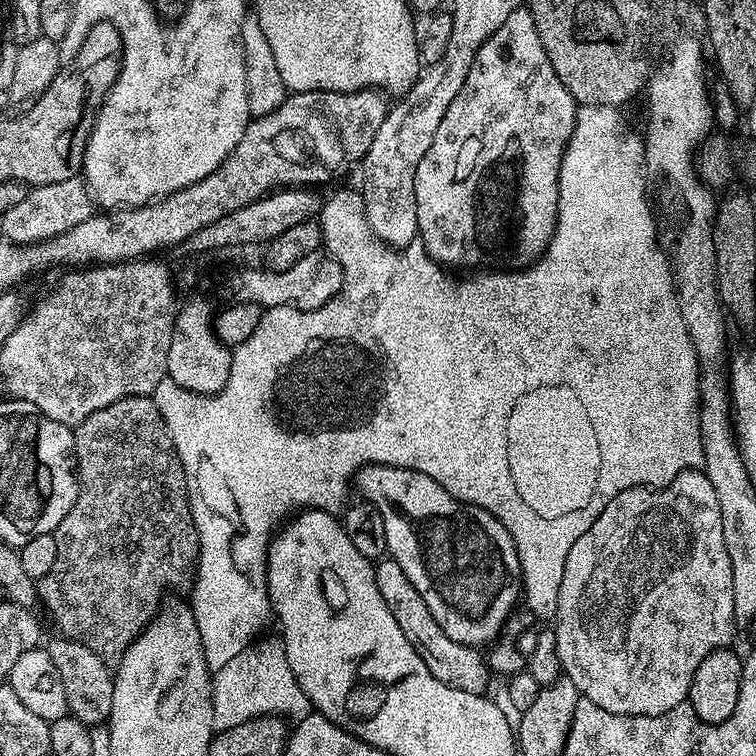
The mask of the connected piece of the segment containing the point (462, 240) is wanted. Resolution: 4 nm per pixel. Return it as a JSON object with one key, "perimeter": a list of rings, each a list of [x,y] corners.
{"perimeter":[[[527,7],[519,8],[514,14],[510,14],[510,18],[506,18],[506,22],[502,22],[502,26],[498,26],[498,30],[494,30],[494,34],[490,34],[490,38],[486,38],[486,42],[482,42],[478,54],[474,57],[474,66],[470,66],[470,74],[466,74],[466,82],[462,82],[462,90],[458,90],[454,102],[450,102],[446,115],[442,117],[442,123],[438,126],[438,134],[434,134],[434,142],[430,142],[430,150],[426,150],[426,154],[422,154],[422,162],[418,162],[418,170],[414,174],[414,202],[418,210],[418,240],[419,243],[424,245],[424,249],[430,254],[432,260],[448,270],[453,270],[452,268],[468,268],[464,270],[472,270],[477,266],[507,266],[509,269],[519,270],[535,264],[544,255],[550,238],[556,233],[560,167],[564,157],[564,148],[568,145],[568,139],[572,137],[572,131],[576,128],[577,111],[578,105],[575,98],[570,94],[570,90],[566,90],[566,86],[562,86],[562,78],[558,78],[558,74],[554,74],[554,66],[550,66],[550,58],[546,58],[546,50],[542,46],[542,38],[538,38],[538,26],[534,26],[534,18],[531,11]]]}

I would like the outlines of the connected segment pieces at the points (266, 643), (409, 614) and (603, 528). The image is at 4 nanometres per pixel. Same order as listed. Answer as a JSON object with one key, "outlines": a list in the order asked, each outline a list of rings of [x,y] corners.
{"outlines":[[[[270,636],[259,640],[252,641],[213,673],[211,709],[214,717],[212,727],[216,732],[233,729],[255,717],[279,715],[295,722],[311,715],[311,704],[290,669],[283,639]]],[[[381,559],[375,565],[375,569],[378,594],[382,594],[390,614],[394,614],[394,619],[398,621],[402,634],[406,634],[410,646],[414,646],[422,662],[426,662],[426,670],[430,670],[430,674],[434,674],[438,682],[446,682],[446,686],[454,686],[454,690],[466,690],[466,694],[485,695],[489,691],[487,688],[490,669],[481,649],[471,644],[454,642],[454,638],[446,638],[446,630],[442,630],[442,626],[434,622],[434,614],[426,610],[426,601],[422,599],[422,594],[414,590],[410,578],[406,578],[402,566],[398,566],[396,560]]],[[[703,470],[678,474],[674,482],[665,488],[627,488],[608,503],[590,530],[586,530],[586,534],[582,534],[582,538],[570,546],[562,574],[562,586],[558,590],[554,631],[561,673],[570,682],[574,682],[581,697],[594,702],[594,706],[602,706],[602,710],[610,710],[610,714],[657,716],[666,714],[666,710],[674,710],[674,706],[687,701],[694,670],[702,666],[702,658],[714,650],[729,647],[733,643],[732,635],[738,631],[734,618],[734,574],[730,574],[730,554],[726,554],[726,538],[722,538],[722,510],[718,510],[714,486],[710,486],[710,478]]]]}

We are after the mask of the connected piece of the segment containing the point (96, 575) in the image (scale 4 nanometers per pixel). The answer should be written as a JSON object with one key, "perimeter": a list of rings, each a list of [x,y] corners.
{"perimeter":[[[127,396],[118,398],[118,402],[110,402],[110,406],[102,406],[102,410],[94,410],[80,424],[74,428],[74,459],[76,462],[76,478],[78,481],[78,494],[74,498],[74,506],[62,518],[62,522],[56,527],[54,533],[58,542],[58,559],[46,574],[36,584],[36,594],[39,603],[48,607],[52,620],[61,637],[82,642],[82,646],[90,646],[94,654],[103,658],[104,663],[112,666],[124,657],[130,647],[146,625],[152,621],[159,612],[162,601],[165,599],[164,591],[167,588],[180,588],[193,579],[196,559],[200,556],[200,539],[198,530],[194,526],[192,507],[188,501],[188,487],[186,486],[186,474],[182,470],[182,462],[176,453],[174,442],[162,422],[162,414],[158,414],[158,406],[151,396]]]}

